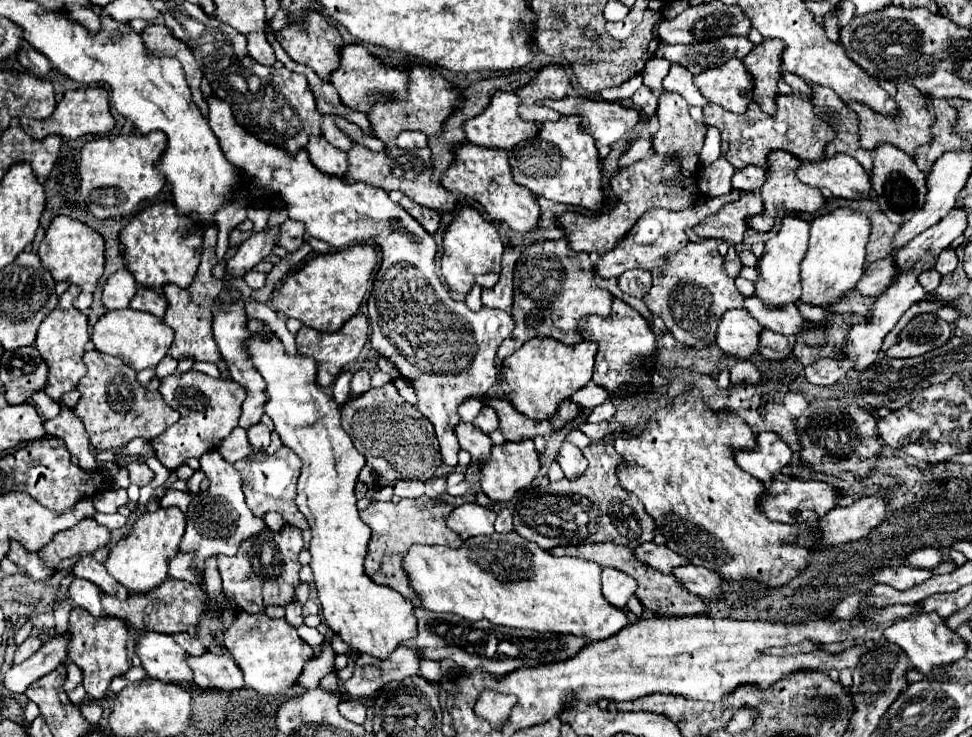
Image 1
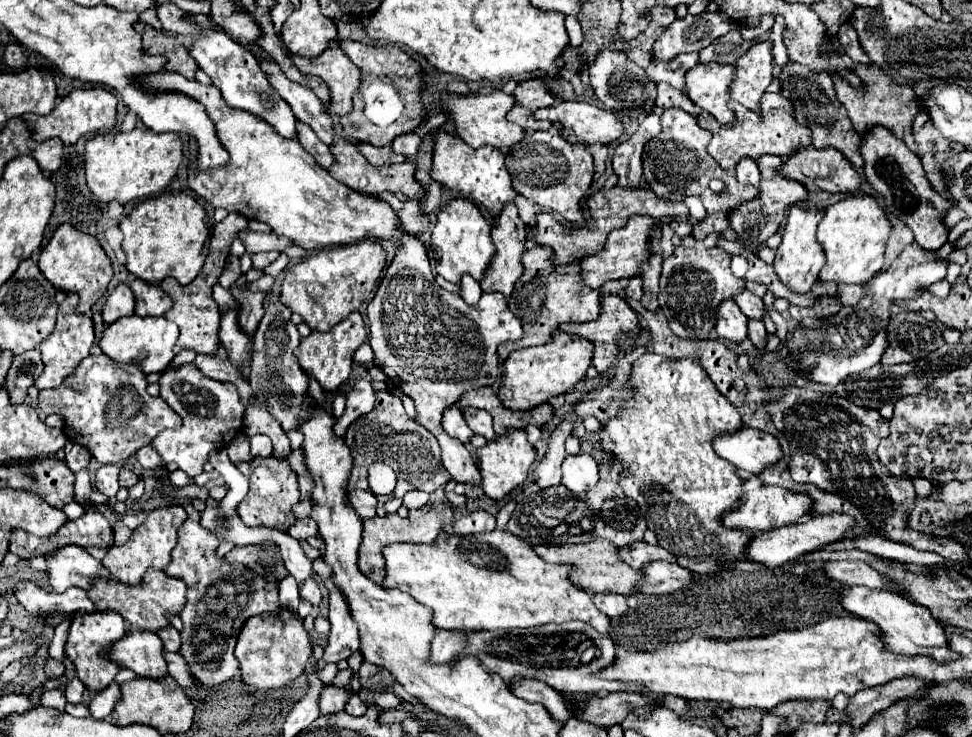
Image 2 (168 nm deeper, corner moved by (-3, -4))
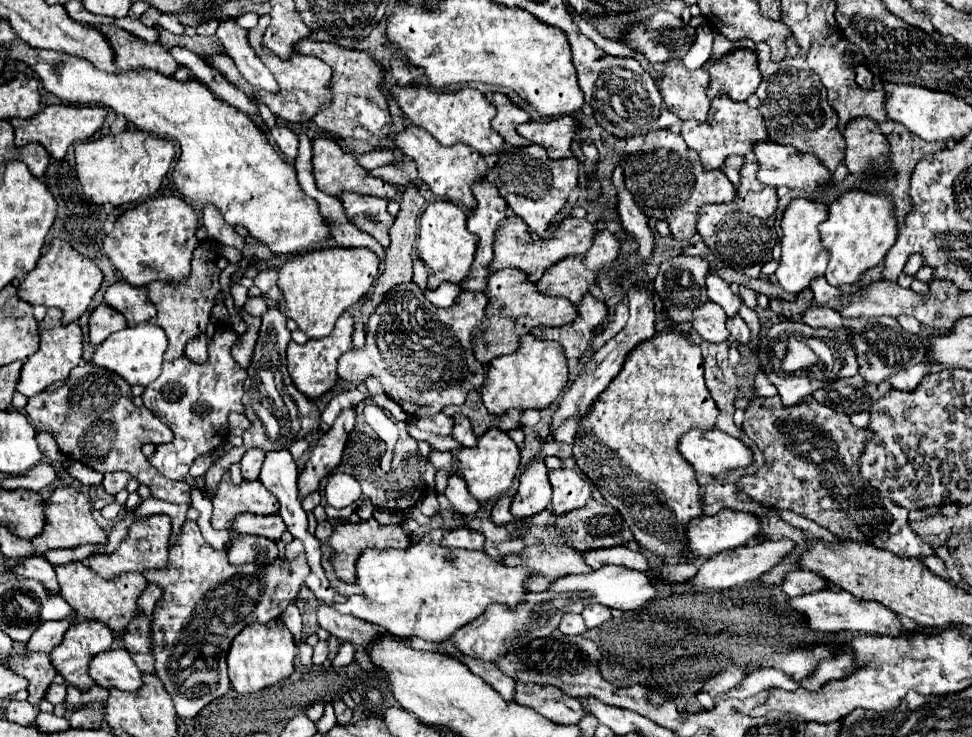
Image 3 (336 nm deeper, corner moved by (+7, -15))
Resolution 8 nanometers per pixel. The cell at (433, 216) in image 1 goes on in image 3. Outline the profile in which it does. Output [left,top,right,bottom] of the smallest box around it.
[341,192,395,246]

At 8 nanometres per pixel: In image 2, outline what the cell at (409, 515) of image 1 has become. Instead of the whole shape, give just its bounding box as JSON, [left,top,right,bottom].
[357,503,453,585]

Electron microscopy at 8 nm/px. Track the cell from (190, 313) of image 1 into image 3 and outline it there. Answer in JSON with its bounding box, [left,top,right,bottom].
[147,240,221,360]

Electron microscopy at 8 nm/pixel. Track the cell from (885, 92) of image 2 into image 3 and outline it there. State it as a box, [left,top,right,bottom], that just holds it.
[807,34,887,132]

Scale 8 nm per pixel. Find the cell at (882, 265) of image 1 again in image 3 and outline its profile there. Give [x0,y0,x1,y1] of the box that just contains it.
[803,306,843,328]

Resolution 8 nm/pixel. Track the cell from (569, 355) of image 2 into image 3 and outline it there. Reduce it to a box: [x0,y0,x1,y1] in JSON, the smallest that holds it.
[479,334,569,416]

